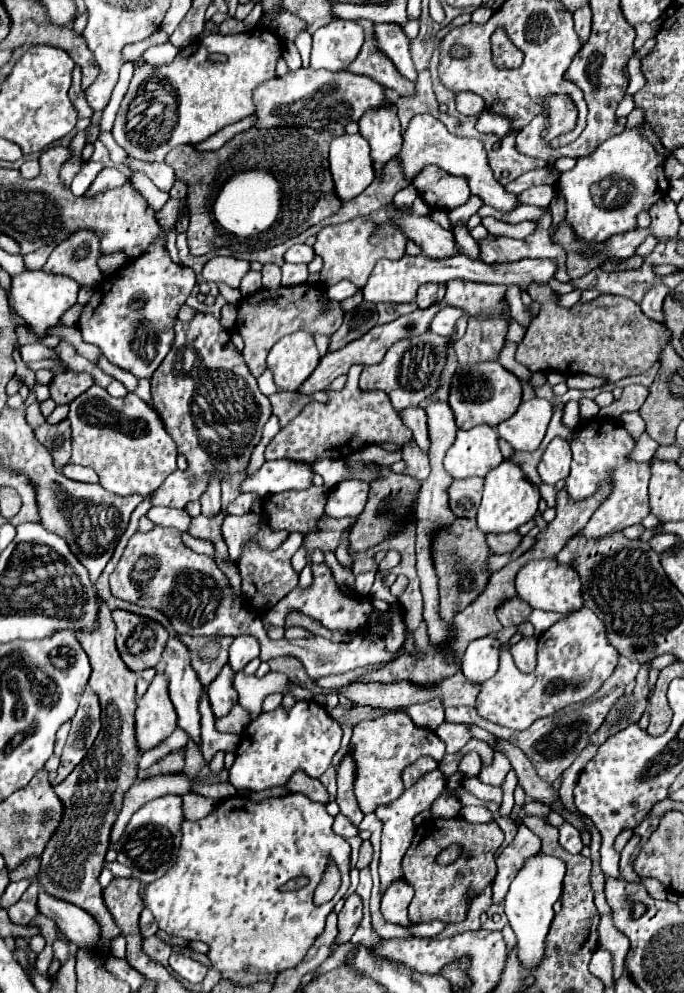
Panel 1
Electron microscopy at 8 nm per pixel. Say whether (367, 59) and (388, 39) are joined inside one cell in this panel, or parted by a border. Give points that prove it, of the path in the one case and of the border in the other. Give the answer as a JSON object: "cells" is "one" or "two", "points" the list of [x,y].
{"cells":"two","points":[[371,33],[375,36],[378,50],[383,52],[383,55],[386,55],[391,60],[391,63],[394,63],[397,70]]}

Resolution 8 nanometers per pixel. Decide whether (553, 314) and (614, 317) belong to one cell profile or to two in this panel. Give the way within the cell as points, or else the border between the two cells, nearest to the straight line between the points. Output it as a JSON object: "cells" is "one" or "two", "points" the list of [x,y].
{"cells":"one","points":[[582,319]]}

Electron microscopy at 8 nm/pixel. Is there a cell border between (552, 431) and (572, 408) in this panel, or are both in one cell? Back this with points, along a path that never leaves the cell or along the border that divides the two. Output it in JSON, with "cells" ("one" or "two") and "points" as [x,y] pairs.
{"cells":"two","points":[[564,403],[561,423],[565,427],[574,429]]}

